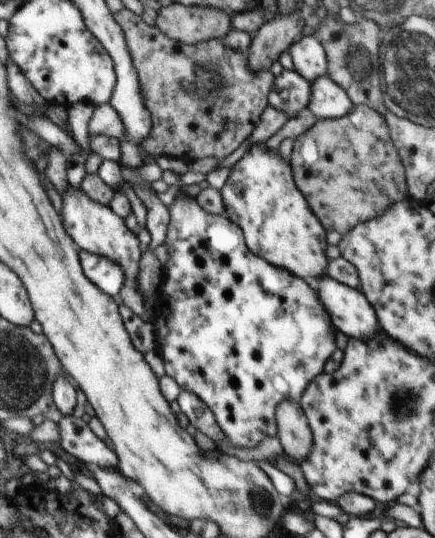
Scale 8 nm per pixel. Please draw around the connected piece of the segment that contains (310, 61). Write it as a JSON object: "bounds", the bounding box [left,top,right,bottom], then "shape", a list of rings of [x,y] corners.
{"bounds":[290,35,327,84],"shape":[[[316,35],[301,36],[290,48],[294,70],[305,80],[308,80],[310,84],[319,77],[327,75],[326,52]]]}

